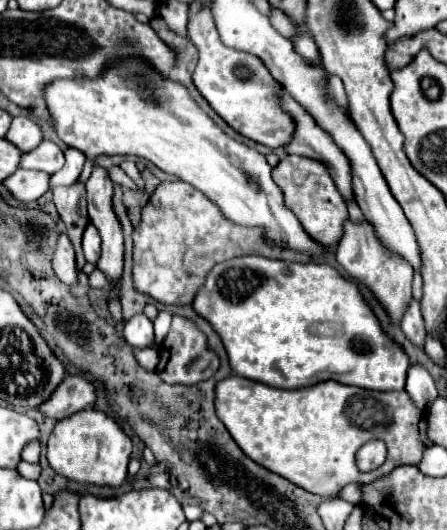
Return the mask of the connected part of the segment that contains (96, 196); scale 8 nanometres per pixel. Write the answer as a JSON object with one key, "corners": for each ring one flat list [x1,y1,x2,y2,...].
{"corners":[[96,166,86,182,86,192,88,192,88,216,90,222,98,228,100,236,102,236,102,256,98,260,98,268,102,272,106,272,108,282,120,280,122,278,122,268,124,268,124,232,122,232,122,224,118,220,118,216,114,214,114,206,112,206,112,196,114,196,114,184,108,176,108,170,102,166]]}

